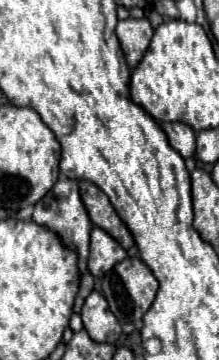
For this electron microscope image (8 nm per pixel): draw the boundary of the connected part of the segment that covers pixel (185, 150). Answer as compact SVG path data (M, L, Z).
M164 122L162 130L168 136L170 146L180 152L182 158L190 158L196 152L196 132L188 124L180 122Z

